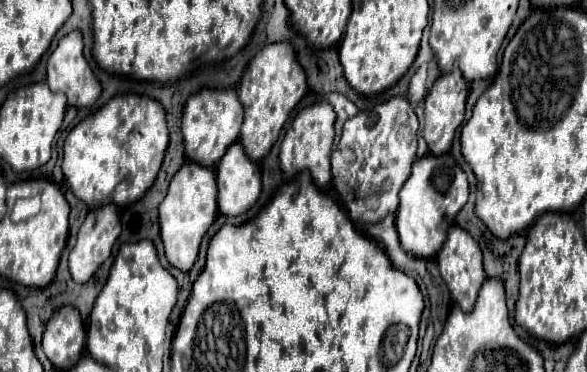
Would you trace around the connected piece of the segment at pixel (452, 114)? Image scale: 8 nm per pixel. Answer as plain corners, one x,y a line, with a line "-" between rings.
453,69
451,73
443,73
435,85
431,87
429,95
425,97
425,127
423,127
423,137
429,145
431,155
445,155
451,149
453,137
461,121
465,119
465,101
467,101
469,85
459,73
459,69

